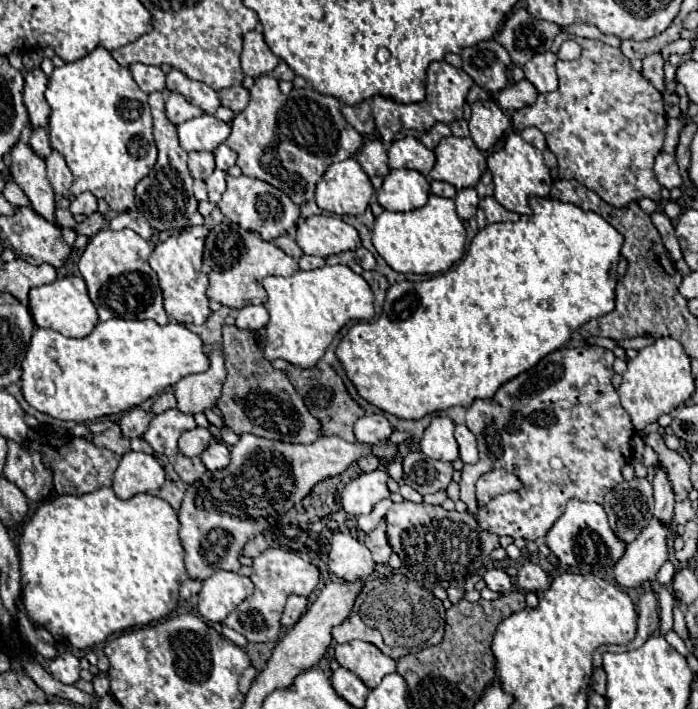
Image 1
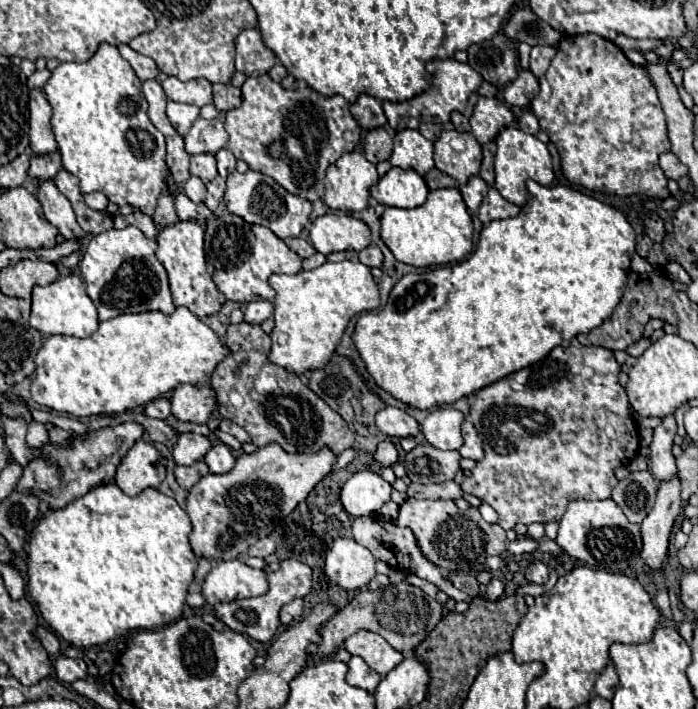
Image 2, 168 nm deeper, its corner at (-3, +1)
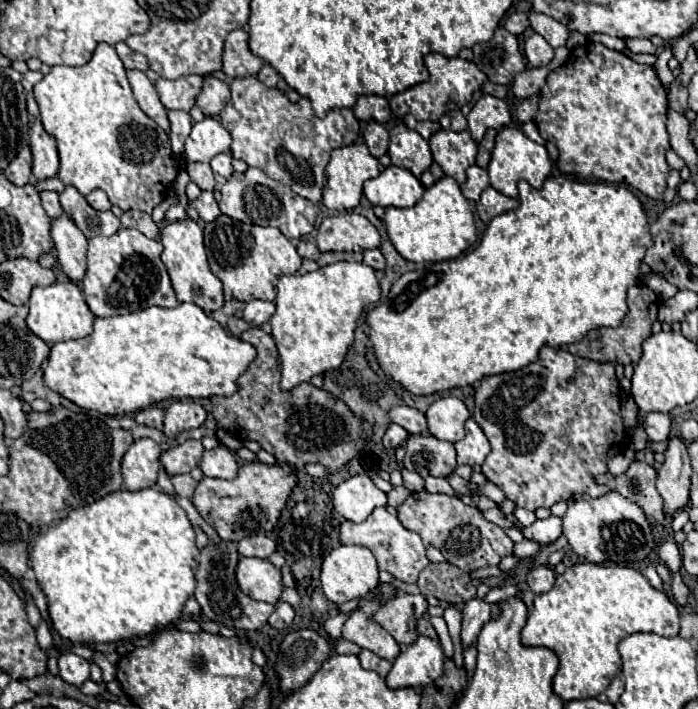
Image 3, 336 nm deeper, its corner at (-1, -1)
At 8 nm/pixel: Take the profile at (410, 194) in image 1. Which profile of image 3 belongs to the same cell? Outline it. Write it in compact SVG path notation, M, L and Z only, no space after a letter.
M387 167L375 179L365 181L363 193L371 205L413 207L423 197L425 187L413 173L401 167Z

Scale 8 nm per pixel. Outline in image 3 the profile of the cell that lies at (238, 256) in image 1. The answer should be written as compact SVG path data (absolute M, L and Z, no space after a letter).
M219 215L217 221L205 225L205 247L211 271L221 279L225 297L245 303L253 299L273 301L277 295L275 279L279 275L293 275L301 267L301 255L277 227L245 225L227 215Z

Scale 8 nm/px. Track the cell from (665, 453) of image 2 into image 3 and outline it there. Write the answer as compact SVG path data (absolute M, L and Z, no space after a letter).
M649 413L645 417L645 431L651 441L665 441L671 433L671 417L667 413Z

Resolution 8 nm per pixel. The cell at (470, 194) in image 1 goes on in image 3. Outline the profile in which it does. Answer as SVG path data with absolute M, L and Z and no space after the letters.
M471 165L467 169L467 181L465 185L461 187L463 189L463 195L469 199L469 201L479 201L479 195L481 191L489 187L489 177L487 177L487 171L481 169L479 165Z

